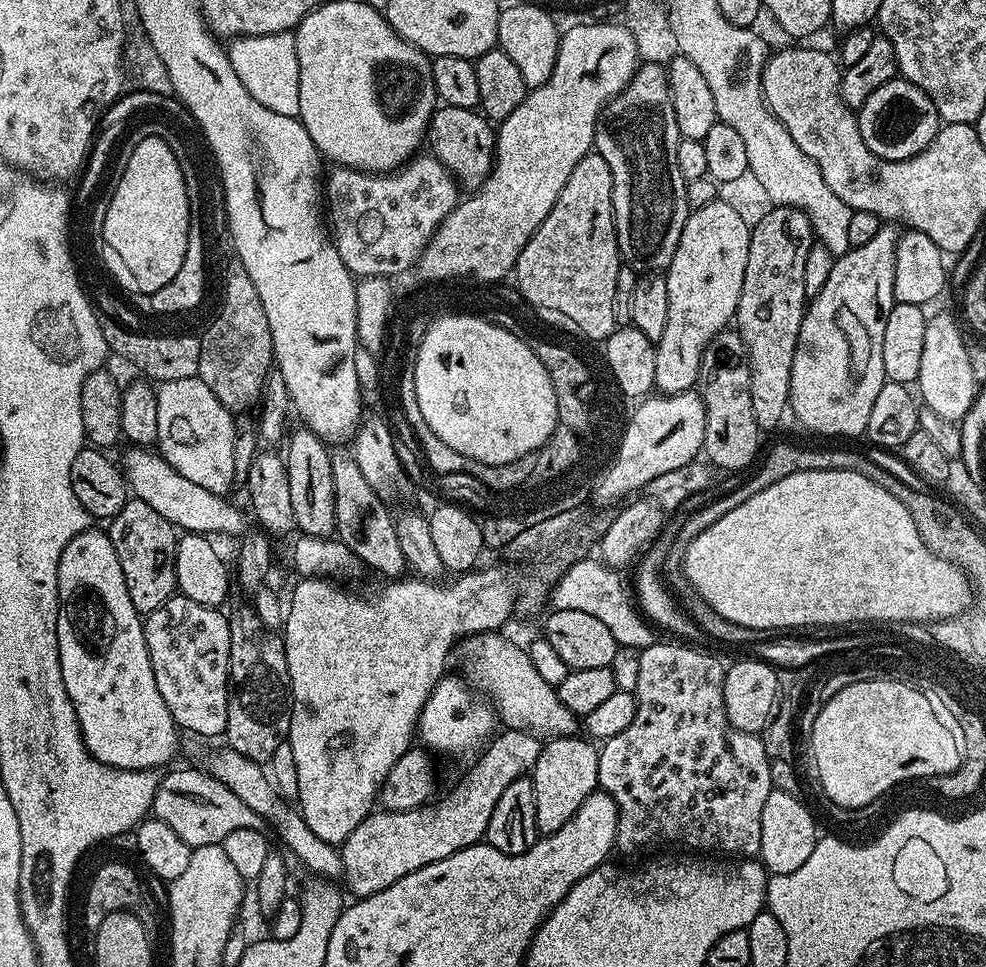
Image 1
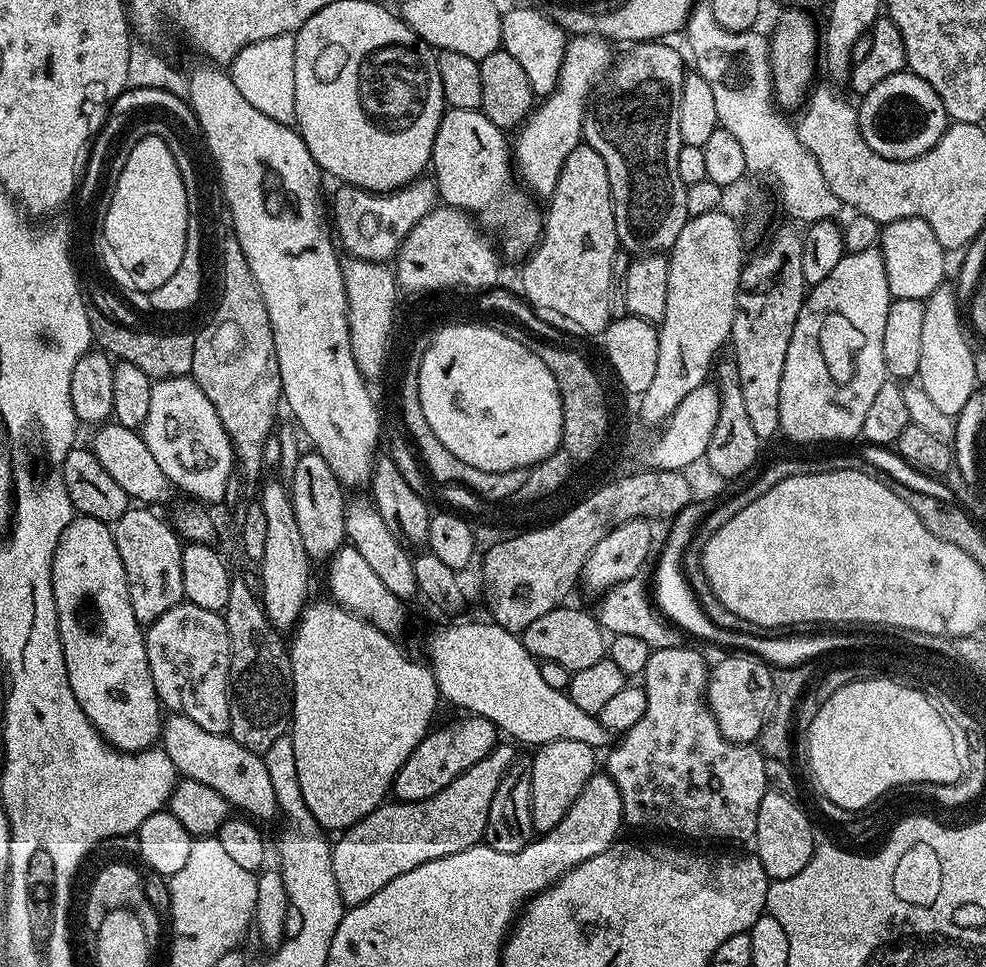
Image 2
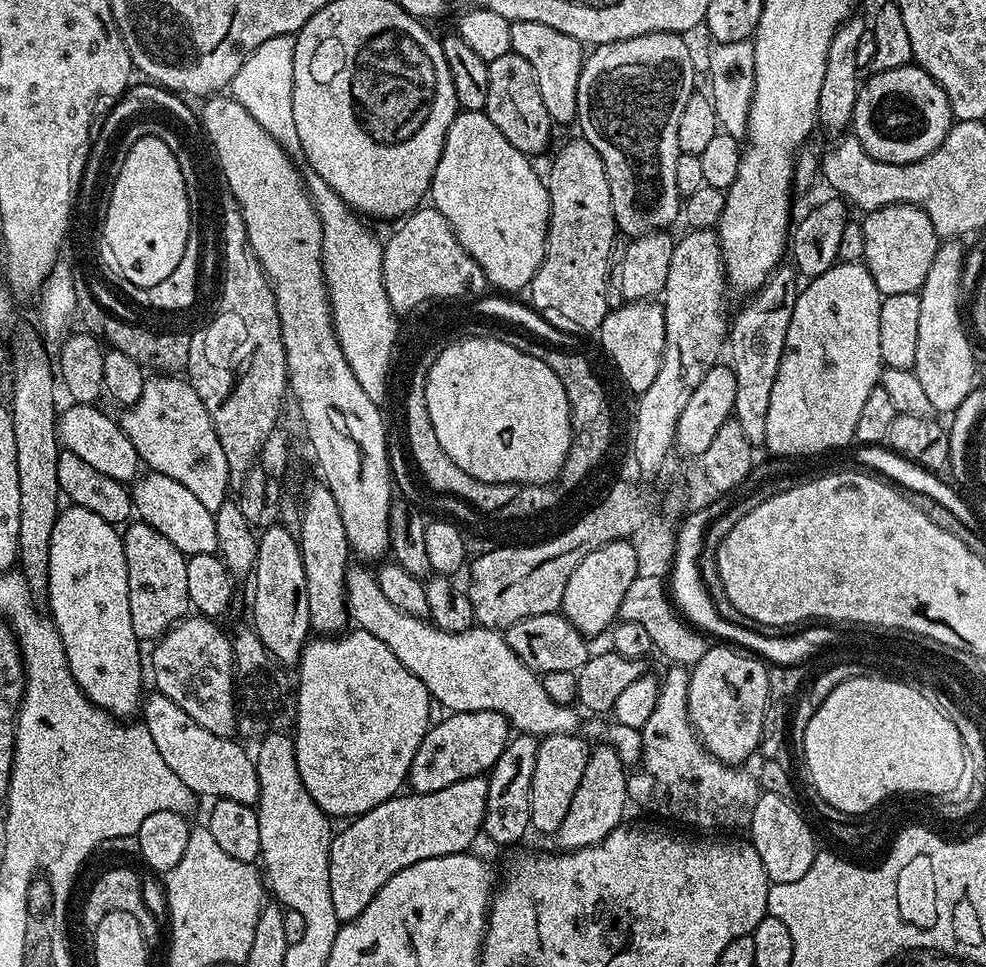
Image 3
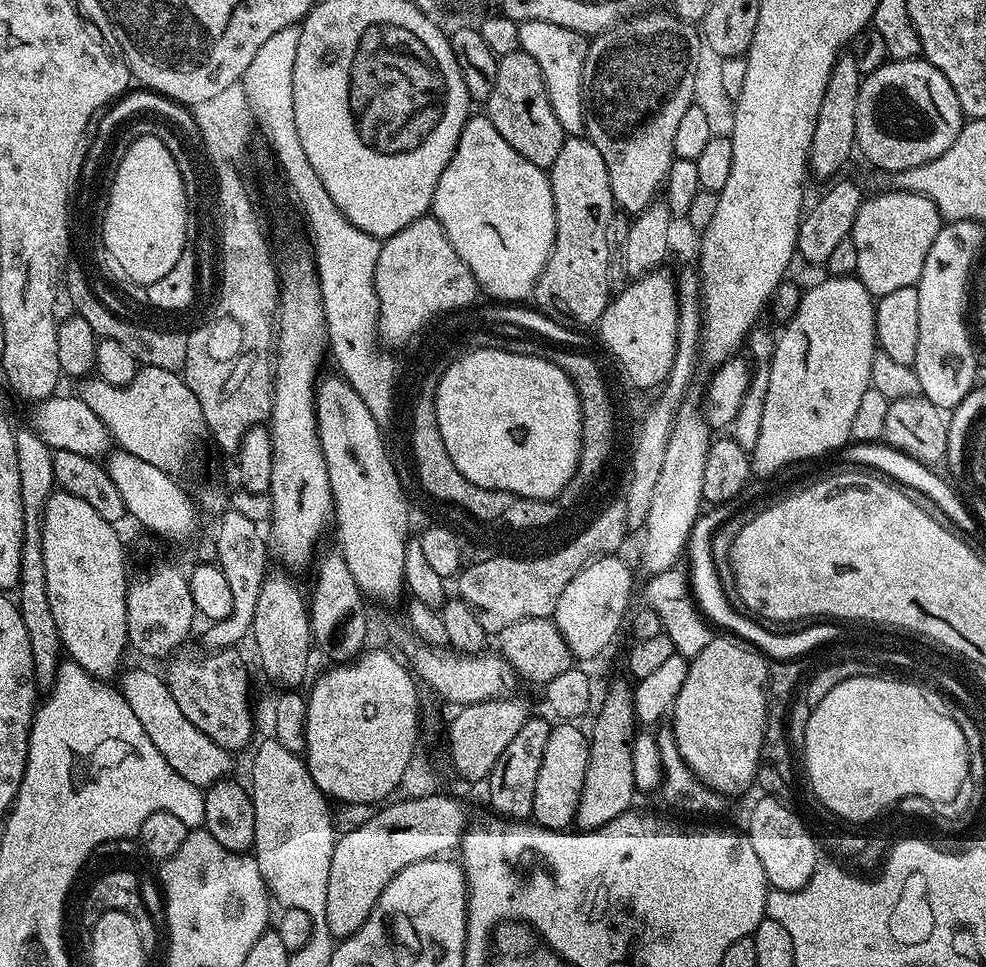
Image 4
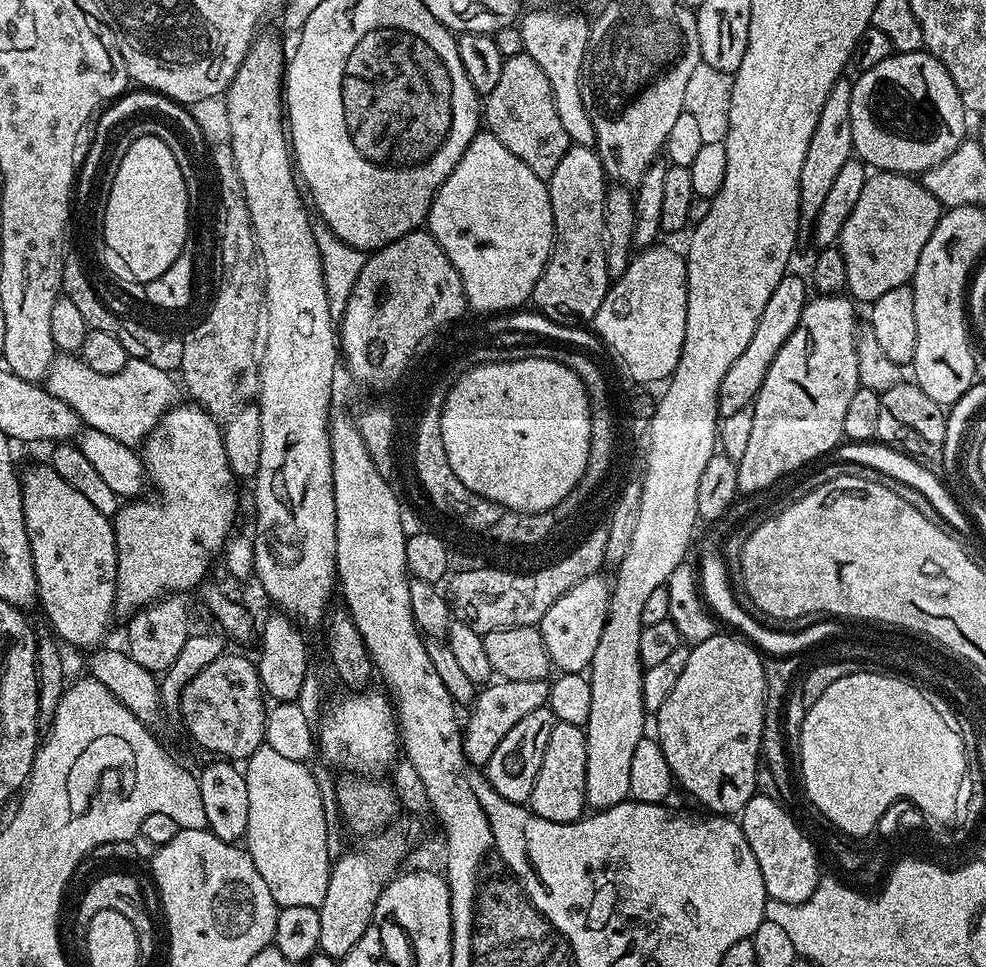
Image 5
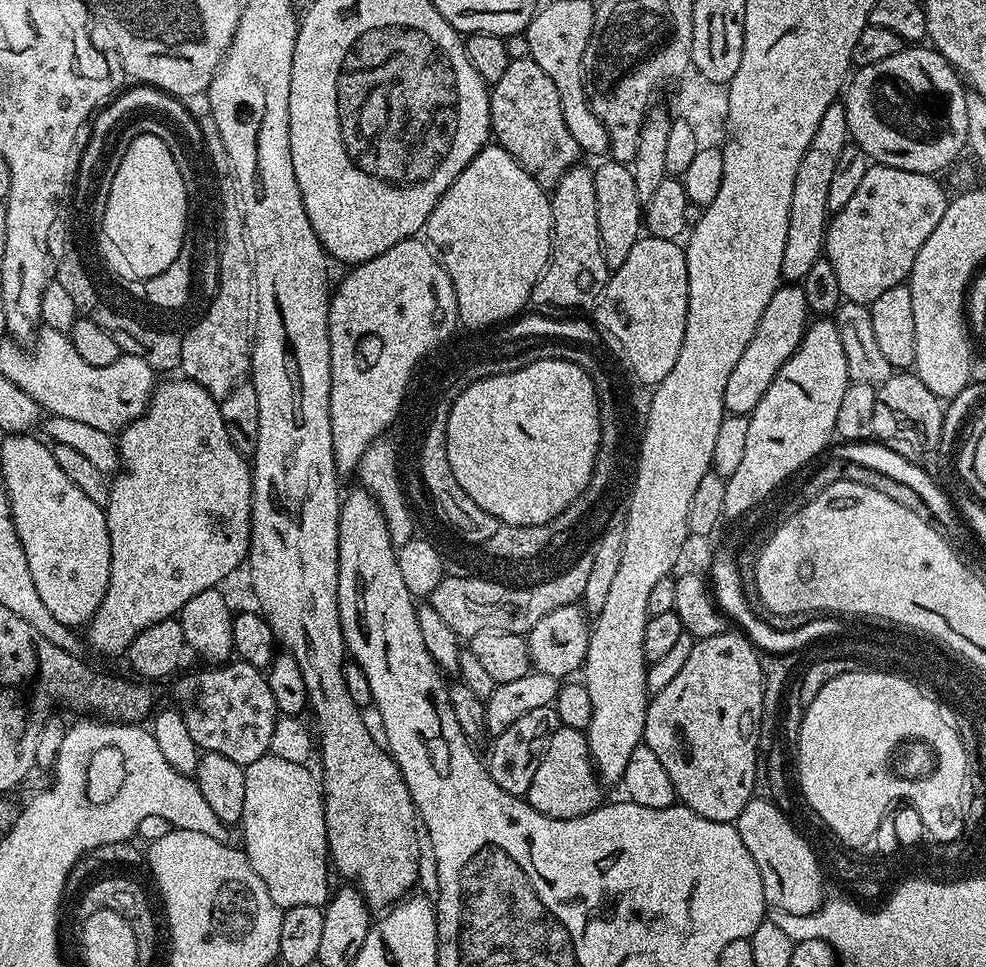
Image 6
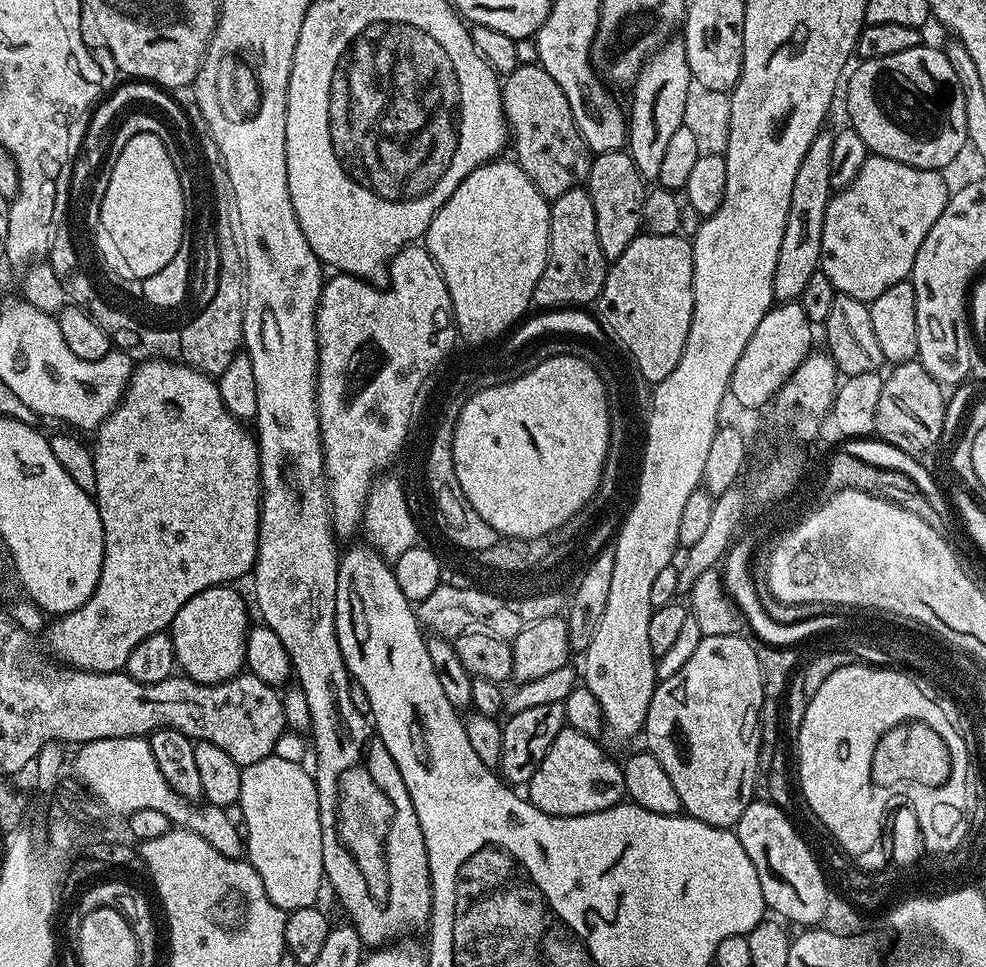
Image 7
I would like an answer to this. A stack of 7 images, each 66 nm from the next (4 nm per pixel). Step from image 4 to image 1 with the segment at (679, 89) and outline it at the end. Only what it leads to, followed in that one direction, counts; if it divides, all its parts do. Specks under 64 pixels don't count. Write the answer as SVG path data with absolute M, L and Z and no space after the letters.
M641 63L636 69L634 78L622 91L608 101L601 117L600 123L596 125L595 151L602 158L606 158L606 166L610 166L612 175L612 213L616 219L616 241L620 247L620 254L625 265L632 264L636 274L656 274L666 270L674 258L674 250L678 250L678 242L682 238L682 230L688 221L690 211L686 202L686 181L678 170L678 142L682 139L678 130L678 122L674 118L674 106L670 98L670 86L668 85L668 70L663 63Z

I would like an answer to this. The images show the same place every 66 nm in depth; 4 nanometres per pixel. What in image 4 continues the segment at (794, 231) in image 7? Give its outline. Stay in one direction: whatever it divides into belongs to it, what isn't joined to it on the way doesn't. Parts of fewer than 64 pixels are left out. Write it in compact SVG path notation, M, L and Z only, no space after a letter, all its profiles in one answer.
M845 50L834 62L834 70L830 70L830 82L826 82L826 90L822 94L822 106L818 106L818 122L814 122L814 138L810 142L808 151L809 173L818 179L828 182L837 175L836 171L847 162L852 156L852 148L857 147L856 143L856 115L858 114L858 90L862 74L858 70L858 65L854 63L851 51Z

